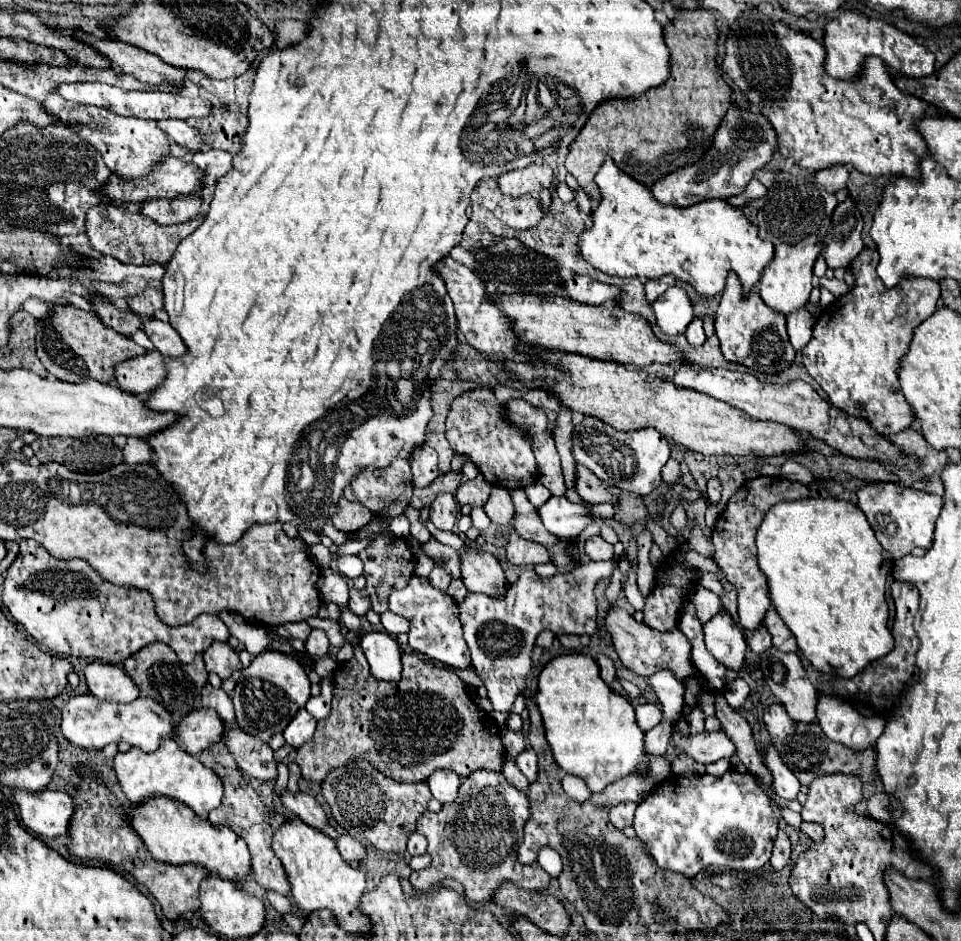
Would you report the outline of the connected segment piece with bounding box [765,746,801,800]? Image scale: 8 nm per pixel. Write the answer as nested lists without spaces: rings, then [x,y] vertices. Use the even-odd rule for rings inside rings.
[[[769,746],[769,752],[765,756],[765,762],[773,774],[773,786],[777,790],[777,794],[785,800],[797,800],[801,782],[797,780],[797,776],[793,776],[793,772],[781,762],[779,754],[775,752],[773,746]]]

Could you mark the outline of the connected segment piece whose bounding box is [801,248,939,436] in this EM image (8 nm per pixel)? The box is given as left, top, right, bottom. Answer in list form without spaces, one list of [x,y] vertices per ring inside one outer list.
[[[863,248],[849,264],[855,286],[849,294],[837,298],[831,310],[825,310],[825,316],[817,318],[813,338],[801,354],[803,366],[837,408],[867,420],[875,432],[887,436],[905,430],[913,422],[913,412],[899,390],[897,362],[905,356],[915,326],[937,310],[939,282],[907,276],[897,286],[887,288],[875,272],[877,262],[879,252]]]

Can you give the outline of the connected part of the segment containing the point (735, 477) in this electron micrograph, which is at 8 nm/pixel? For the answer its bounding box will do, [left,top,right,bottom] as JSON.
[717,464,743,512]

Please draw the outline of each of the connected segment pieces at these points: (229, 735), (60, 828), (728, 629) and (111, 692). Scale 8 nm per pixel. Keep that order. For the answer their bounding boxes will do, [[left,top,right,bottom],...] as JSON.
[[225,724,277,780],[13,790,75,838],[703,608,747,670],[85,662,139,702]]

